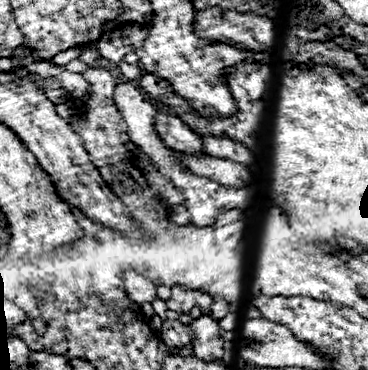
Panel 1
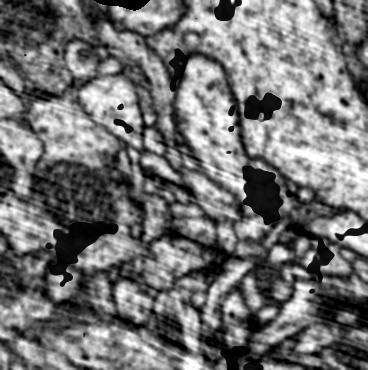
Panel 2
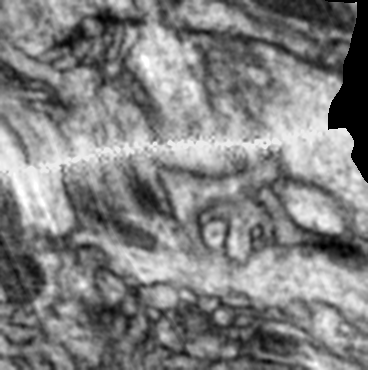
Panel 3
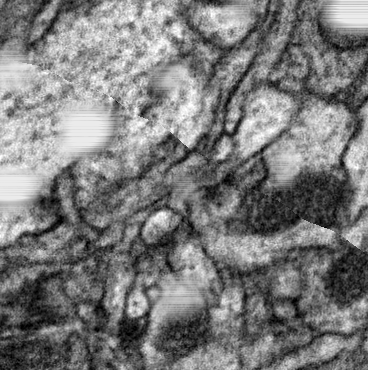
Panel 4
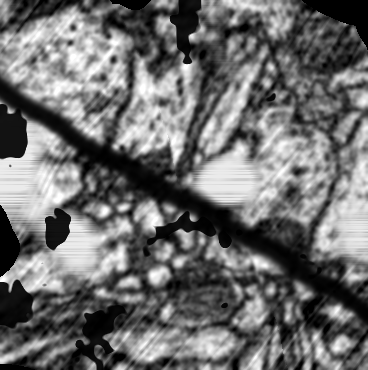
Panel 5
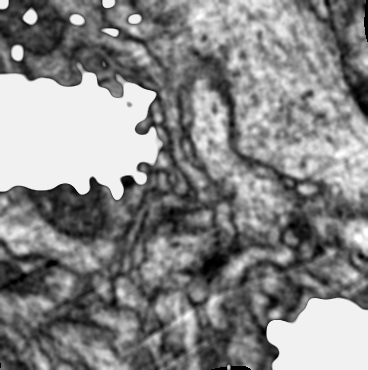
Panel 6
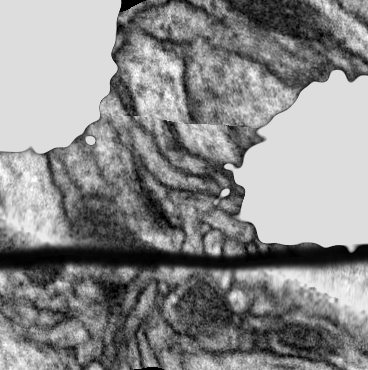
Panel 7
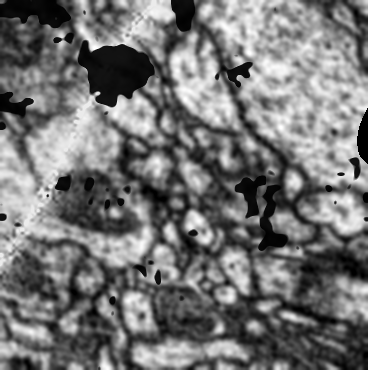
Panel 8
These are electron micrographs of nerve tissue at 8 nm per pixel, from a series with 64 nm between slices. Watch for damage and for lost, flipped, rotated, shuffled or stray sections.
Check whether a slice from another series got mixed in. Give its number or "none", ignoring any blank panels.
none

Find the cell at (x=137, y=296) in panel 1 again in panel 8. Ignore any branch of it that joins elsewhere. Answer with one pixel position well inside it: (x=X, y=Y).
(x=92, y=279)

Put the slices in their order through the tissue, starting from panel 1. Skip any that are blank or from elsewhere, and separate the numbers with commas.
1, 3, 7, 5, 8, 4, 2, 6

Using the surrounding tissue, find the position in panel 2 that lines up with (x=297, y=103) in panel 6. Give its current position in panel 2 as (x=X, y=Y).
(x=303, y=102)

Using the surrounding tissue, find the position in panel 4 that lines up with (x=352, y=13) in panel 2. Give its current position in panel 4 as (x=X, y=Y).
(x=17, y=25)

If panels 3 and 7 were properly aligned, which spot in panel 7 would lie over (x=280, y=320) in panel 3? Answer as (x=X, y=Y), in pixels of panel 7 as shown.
(x=301, y=306)

